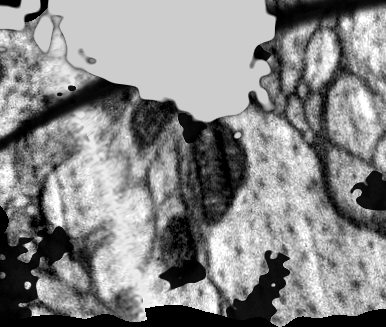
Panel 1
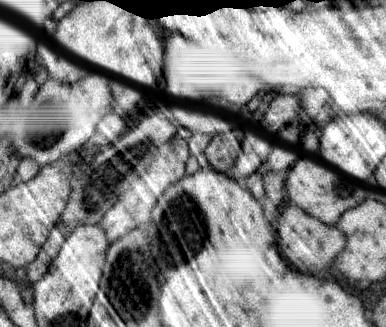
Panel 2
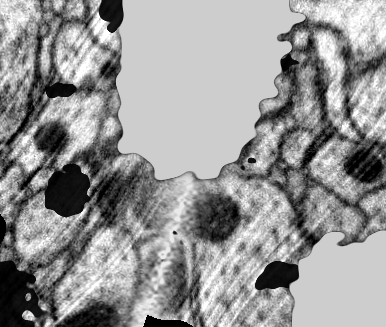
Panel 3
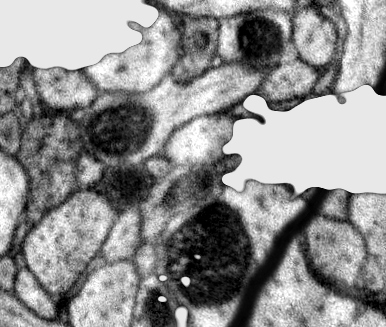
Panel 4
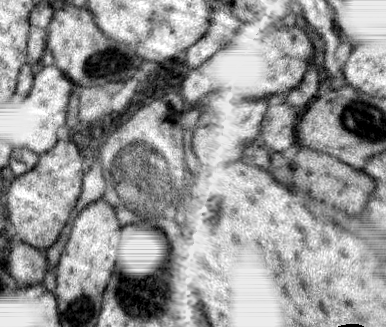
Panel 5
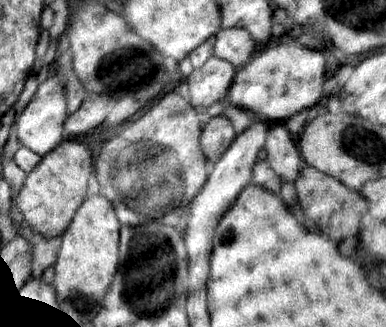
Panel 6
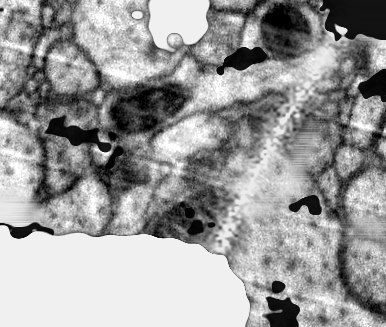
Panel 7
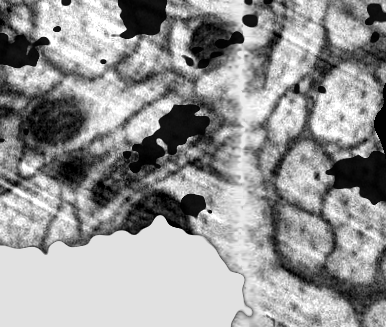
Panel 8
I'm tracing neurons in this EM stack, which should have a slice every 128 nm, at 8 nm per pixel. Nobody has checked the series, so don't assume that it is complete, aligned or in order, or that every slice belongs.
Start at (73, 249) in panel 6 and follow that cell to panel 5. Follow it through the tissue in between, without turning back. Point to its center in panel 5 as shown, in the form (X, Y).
(90, 254)

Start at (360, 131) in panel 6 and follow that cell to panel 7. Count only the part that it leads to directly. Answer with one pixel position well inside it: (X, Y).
(370, 198)

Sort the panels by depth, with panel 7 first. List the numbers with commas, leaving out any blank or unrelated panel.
7, 4, 8, 1, 2, 3, 5, 6

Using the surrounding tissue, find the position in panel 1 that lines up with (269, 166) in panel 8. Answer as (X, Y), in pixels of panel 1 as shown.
(320, 108)

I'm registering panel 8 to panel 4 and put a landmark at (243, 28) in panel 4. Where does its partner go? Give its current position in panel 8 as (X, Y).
(204, 23)

